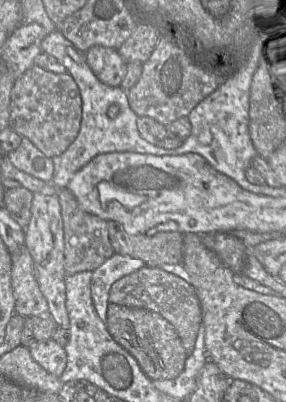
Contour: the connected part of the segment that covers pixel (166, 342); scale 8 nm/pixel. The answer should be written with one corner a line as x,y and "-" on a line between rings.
109,303
106,327
112,338
137,360
150,380
174,379
183,371
187,352
175,328
160,314

